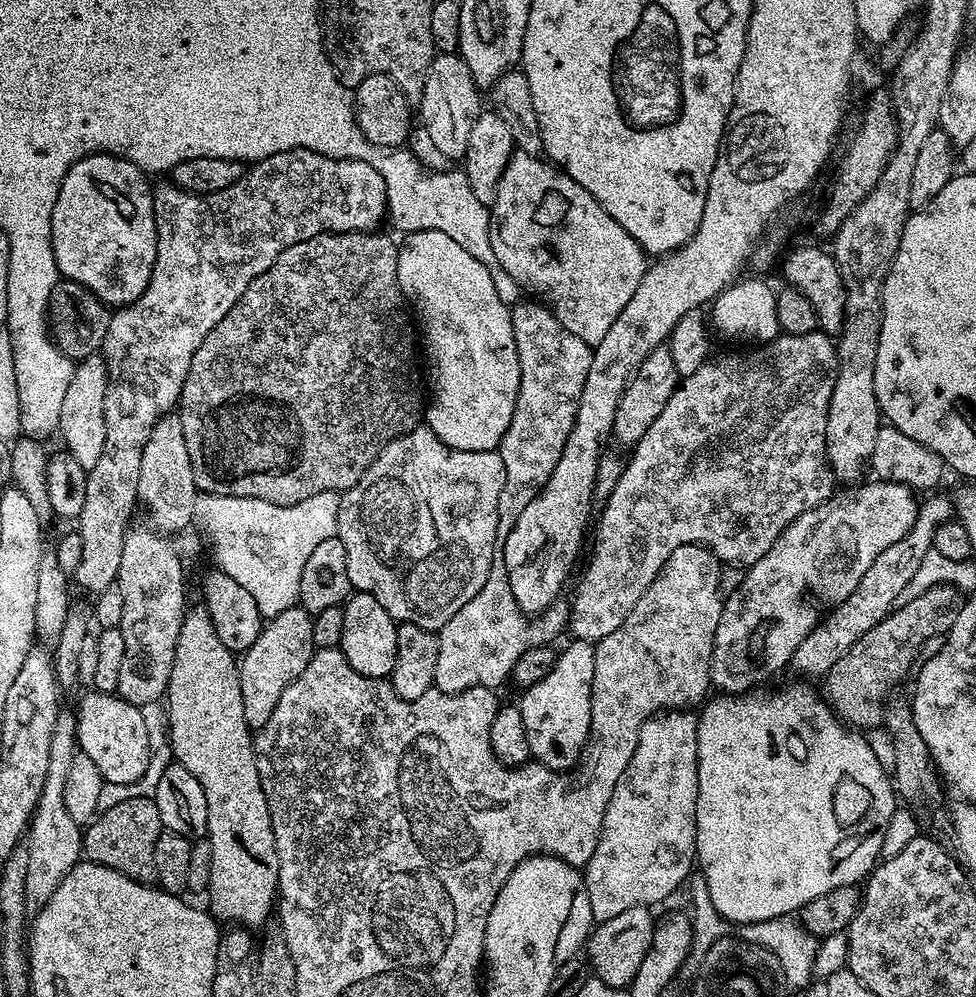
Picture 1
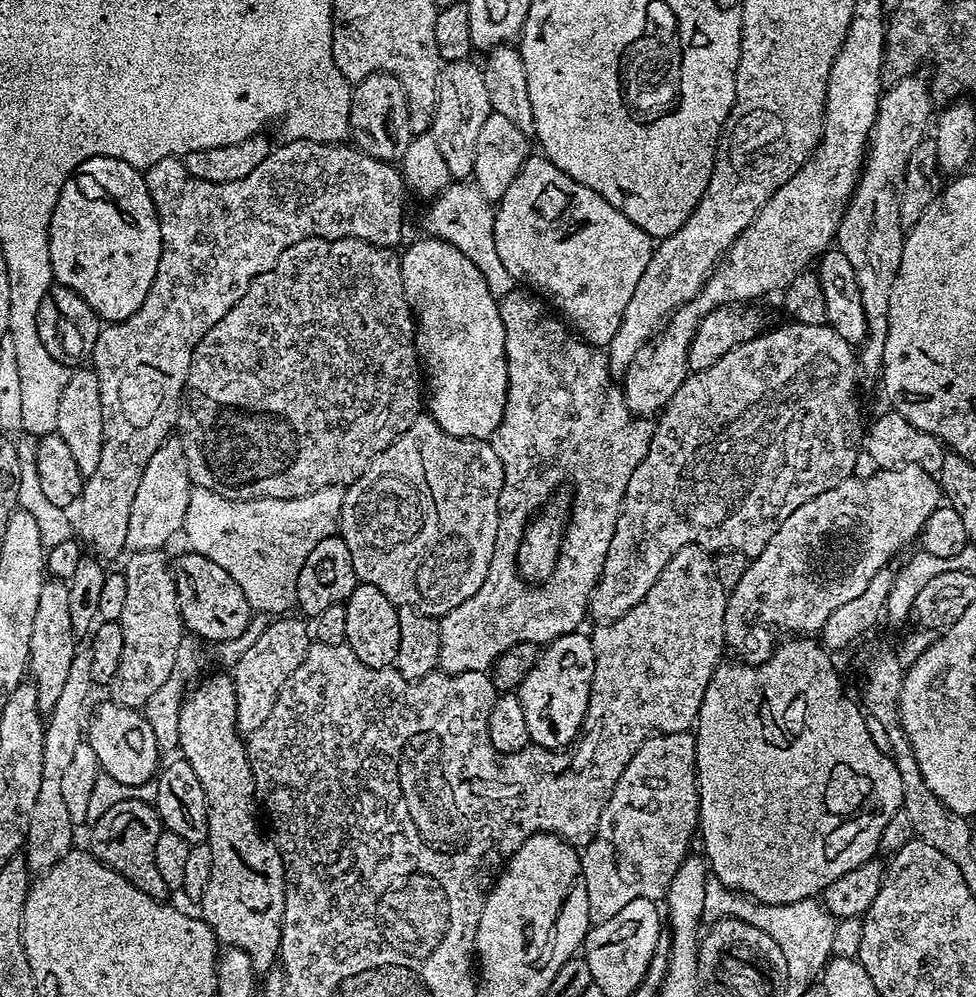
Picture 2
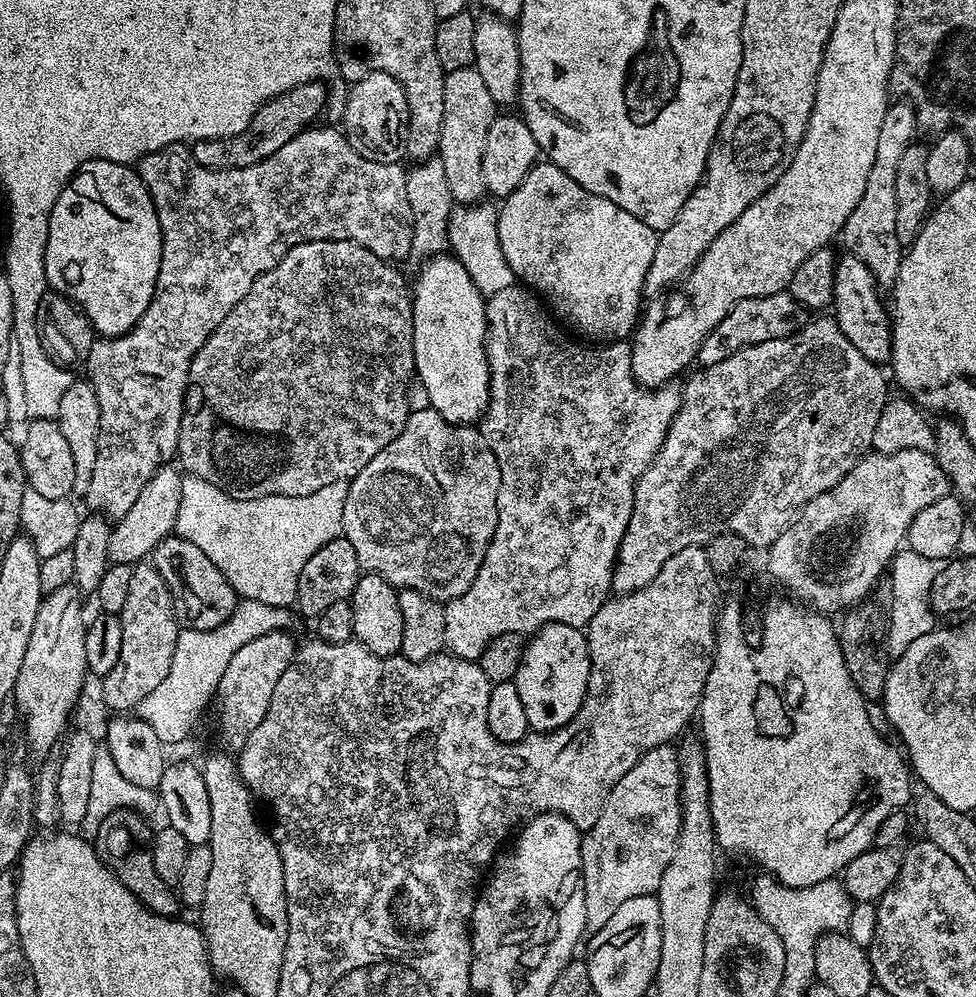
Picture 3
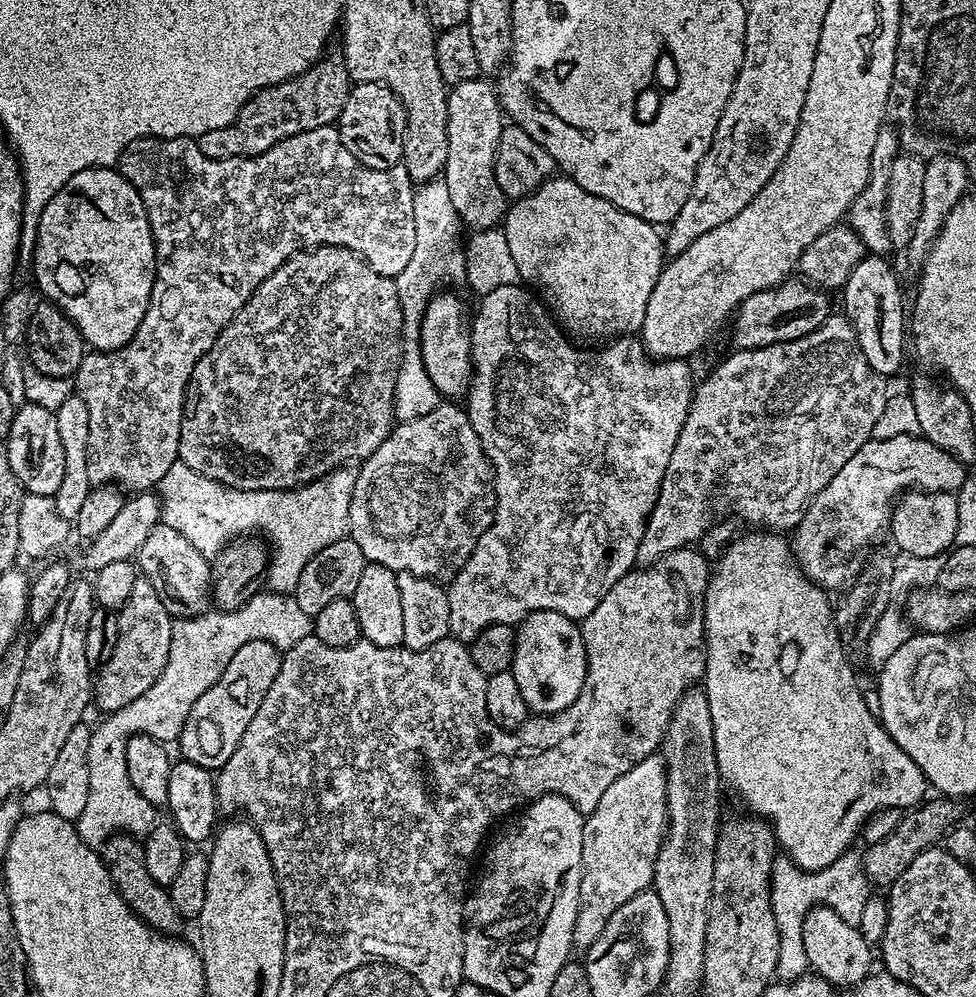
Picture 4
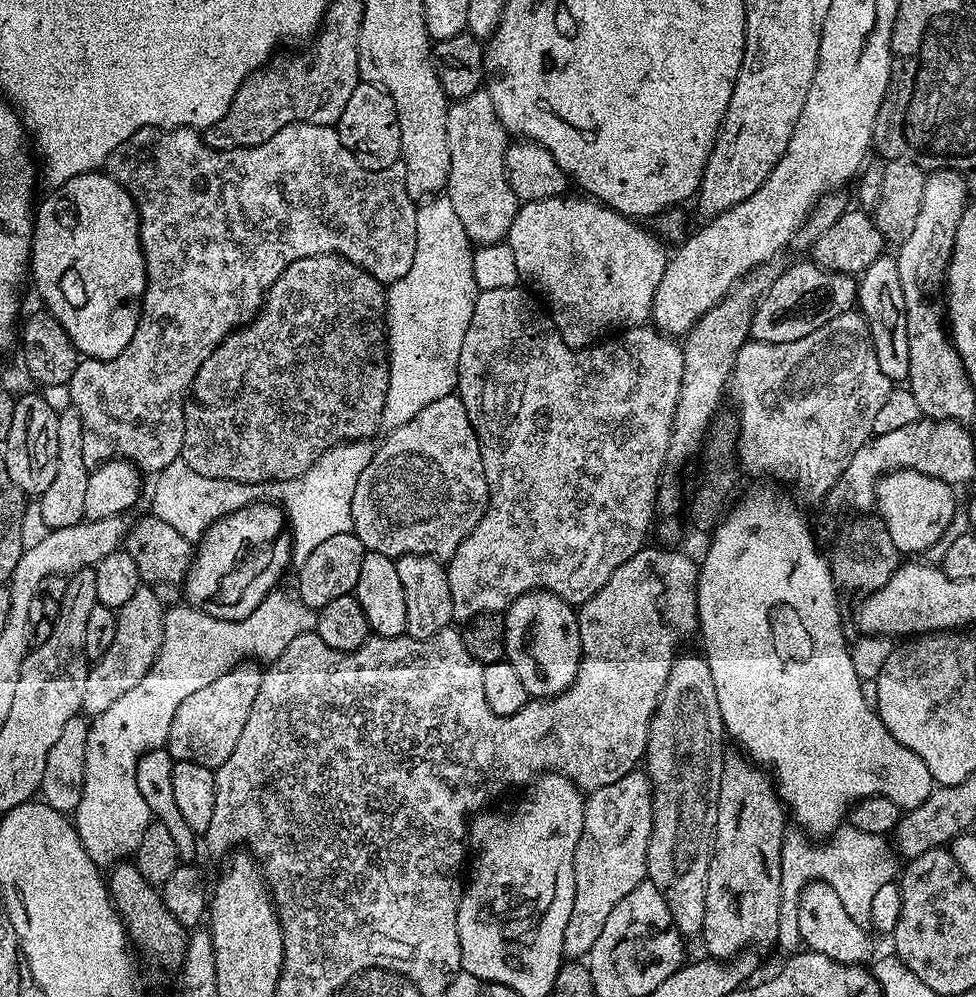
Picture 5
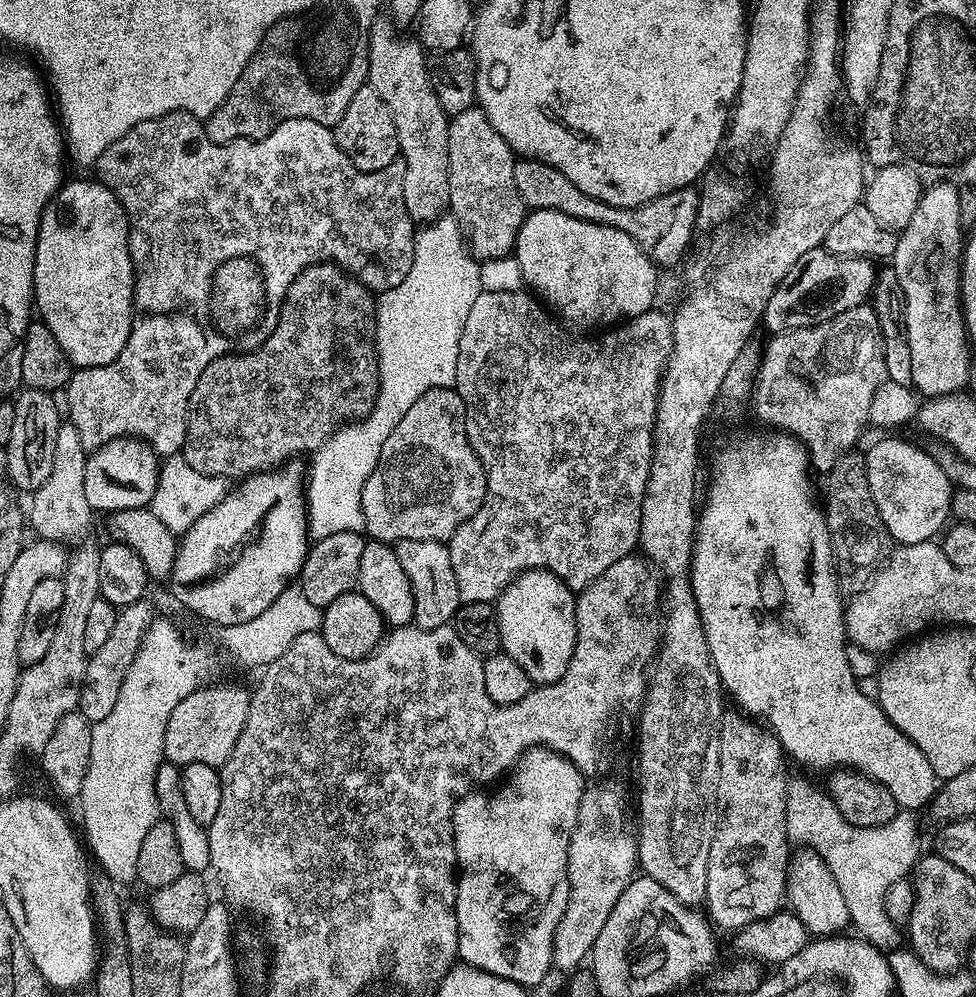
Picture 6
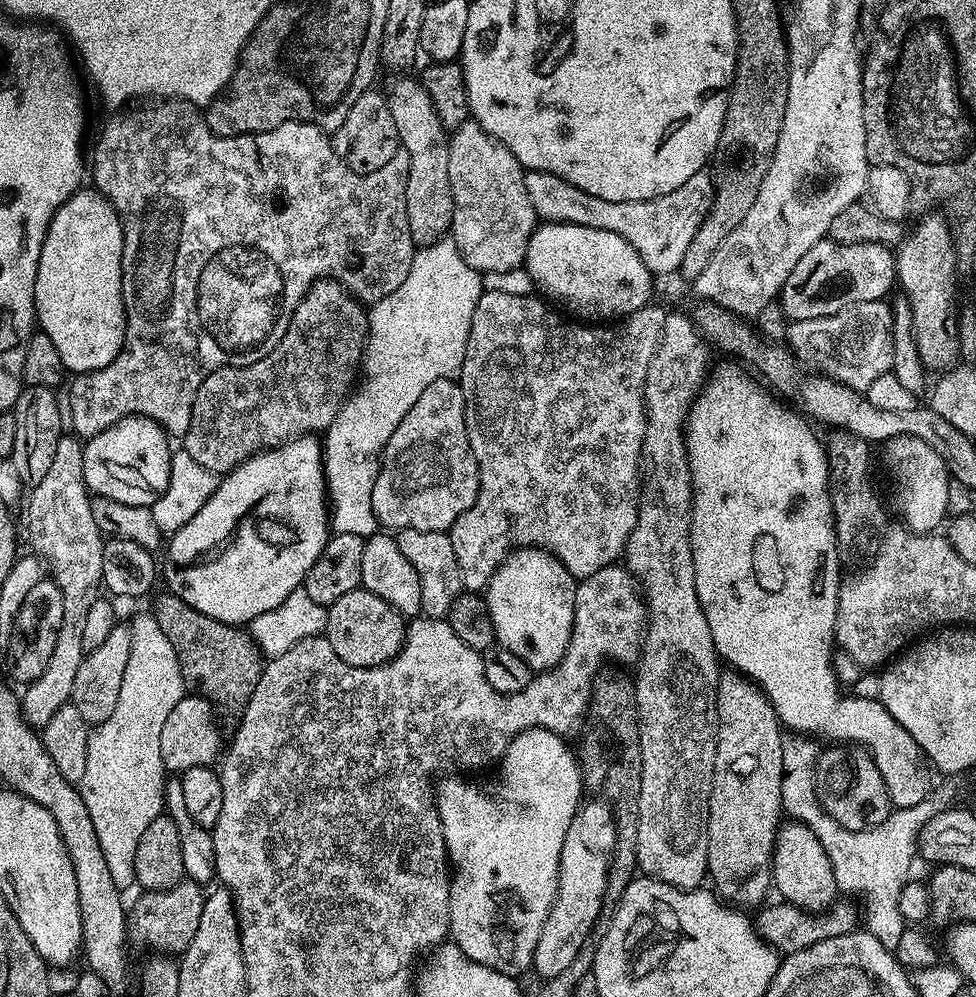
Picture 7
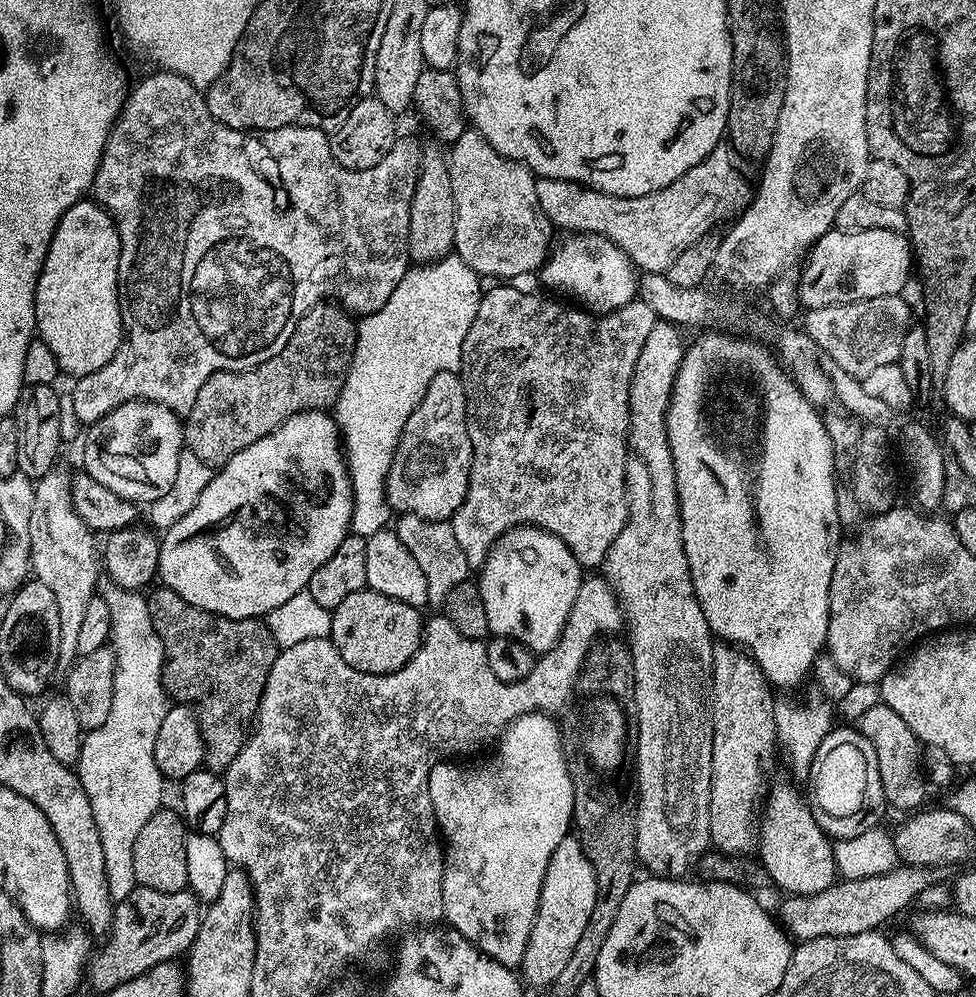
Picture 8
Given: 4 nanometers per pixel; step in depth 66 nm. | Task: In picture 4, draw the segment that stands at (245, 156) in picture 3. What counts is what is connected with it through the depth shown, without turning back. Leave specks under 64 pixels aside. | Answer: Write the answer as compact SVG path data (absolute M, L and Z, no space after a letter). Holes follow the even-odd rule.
M321 58L302 74L257 92L242 106L238 118L234 118L230 126L195 137L202 154L211 160L257 156L299 132L335 125L342 114L342 106L346 106L350 72L343 59L328 59Z

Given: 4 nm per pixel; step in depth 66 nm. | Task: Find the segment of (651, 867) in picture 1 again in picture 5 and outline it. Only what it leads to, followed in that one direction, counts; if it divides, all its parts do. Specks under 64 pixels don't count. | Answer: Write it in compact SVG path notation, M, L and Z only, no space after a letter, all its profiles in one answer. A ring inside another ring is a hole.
M637 770L626 774L626 778L618 778L618 782L610 782L610 786L602 786L598 790L587 793L584 801L584 821L582 834L578 838L578 846L574 854L574 910L570 914L570 922L566 922L566 938L564 954L568 958L587 957L589 950L598 942L598 934L602 934L602 926L606 926L606 918L630 890L645 883L648 875L648 847L652 833L652 781L647 771Z

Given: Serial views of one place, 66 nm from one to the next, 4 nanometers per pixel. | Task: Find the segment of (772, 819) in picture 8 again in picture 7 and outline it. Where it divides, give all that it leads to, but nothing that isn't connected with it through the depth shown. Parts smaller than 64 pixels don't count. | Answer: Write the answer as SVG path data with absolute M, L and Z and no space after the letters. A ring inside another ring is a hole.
M781 823L776 834L776 849L772 855L772 882L775 891L780 891L781 901L805 908L807 912L823 912L838 899L838 889L830 858L822 850L822 842L804 824Z

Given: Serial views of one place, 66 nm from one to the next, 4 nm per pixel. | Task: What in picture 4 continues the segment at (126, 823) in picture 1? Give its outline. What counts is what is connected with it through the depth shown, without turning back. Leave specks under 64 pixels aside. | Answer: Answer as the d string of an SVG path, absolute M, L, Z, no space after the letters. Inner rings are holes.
M127 834L110 837L102 845L102 859L118 894L122 894L130 910L143 924L149 924L155 932L163 932L166 936L179 937L183 933L180 931L186 927L186 921L178 914L167 887L150 878L150 870L146 870L144 846L137 837Z

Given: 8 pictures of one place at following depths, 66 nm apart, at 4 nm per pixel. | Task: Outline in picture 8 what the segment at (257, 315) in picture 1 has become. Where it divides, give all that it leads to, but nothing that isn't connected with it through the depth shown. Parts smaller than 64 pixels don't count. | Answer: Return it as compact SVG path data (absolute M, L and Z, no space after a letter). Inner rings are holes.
M335 302L315 304L298 322L290 342L266 362L241 372L215 372L198 390L194 406L186 413L183 421L184 442L187 451L198 454L202 462L219 466L226 463L234 454L246 450L258 438L266 438L275 428L280 428L286 418L305 410L328 410L340 397L346 374L352 365L352 355L356 345L357 321Z

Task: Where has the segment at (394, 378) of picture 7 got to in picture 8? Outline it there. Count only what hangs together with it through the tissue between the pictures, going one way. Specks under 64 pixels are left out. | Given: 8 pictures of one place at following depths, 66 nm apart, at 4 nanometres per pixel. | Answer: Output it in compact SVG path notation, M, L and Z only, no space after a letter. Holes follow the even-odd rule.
M455 254L443 256L441 260L423 266L409 267L402 282L394 286L394 294L386 298L386 306L382 306L382 310L374 310L356 325L352 365L334 405L334 415L336 423L340 425L342 447L346 453L348 476L352 479L351 531L355 535L370 537L389 523L390 509L384 491L388 485L390 462L402 438L406 418L410 418L418 402L422 402L422 394L426 394L426 386L430 386L430 378L434 378L434 374L459 373L462 342L466 342L466 330L470 330L474 314L478 314L482 295L480 283L480 273L466 266L466 262L462 262L462 258Z

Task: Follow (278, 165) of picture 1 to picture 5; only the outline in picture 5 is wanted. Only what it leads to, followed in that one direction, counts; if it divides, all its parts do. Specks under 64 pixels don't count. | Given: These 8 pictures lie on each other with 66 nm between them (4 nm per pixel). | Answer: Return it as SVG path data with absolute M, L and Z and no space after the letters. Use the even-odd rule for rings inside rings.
M288 124L278 134L274 134L266 142L255 144L253 148L235 148L220 152L211 148L195 128L143 128L114 154L110 154L106 165L109 176L113 176L132 196L140 215L140 245L144 251L144 265L148 275L148 285L144 287L144 302L140 310L140 321L134 330L134 338L130 338L130 346L122 350L112 360L81 359L74 370L74 378L70 378L68 398L71 407L82 418L82 458L91 470L103 464L105 460L128 460L140 469L141 473L158 474L170 462L181 459L180 451L184 441L184 405L192 387L192 380L198 374L202 362L210 358L213 350L237 328L244 327L249 320L256 319L257 312L264 306L265 294L272 289L276 279L294 262L307 256L321 256L331 252L337 256L345 256L362 270L366 270L373 278L387 286L393 284L406 270L410 270L410 262L414 262L416 249L416 210L414 197L406 190L406 166L398 162L386 170L370 170L364 168L342 146L340 135L335 127L326 124Z

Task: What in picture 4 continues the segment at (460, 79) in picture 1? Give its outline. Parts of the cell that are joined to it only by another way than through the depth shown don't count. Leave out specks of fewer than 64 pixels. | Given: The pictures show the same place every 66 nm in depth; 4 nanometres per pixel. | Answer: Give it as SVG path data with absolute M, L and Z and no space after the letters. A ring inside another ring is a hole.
M477 78L453 84L448 94L448 149L442 179L446 182L446 190L450 190L450 198L454 202L454 210L458 210L461 225L468 227L469 224L472 230L497 227L510 207L494 178L496 151L502 130L506 127L506 116L500 106L497 89L493 85L491 88L484 80L487 79Z

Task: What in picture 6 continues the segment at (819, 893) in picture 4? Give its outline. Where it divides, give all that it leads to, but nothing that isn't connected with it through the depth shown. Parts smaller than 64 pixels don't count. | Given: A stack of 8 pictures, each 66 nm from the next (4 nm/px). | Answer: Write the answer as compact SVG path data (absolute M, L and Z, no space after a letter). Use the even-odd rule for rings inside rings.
M796 778L789 779L788 797L786 798L788 839L793 845L800 844L796 846L803 846L824 859L826 866L830 866L830 874L834 874L834 882L838 882L838 887L842 890L842 898L846 898L848 919L854 925L854 928L856 924L857 930L860 931L857 933L869 944L879 948L881 952L889 954L901 947L902 932L897 924L890 922L890 918L886 914L884 899L887 891L896 882L905 879L911 873L922 855L920 828L916 825L915 818L912 817L915 815L911 811L900 810L897 811L894 818L890 818L890 822L886 822L882 826L856 828L850 822L846 822L846 818L842 818L838 806L834 806L832 797L823 791L820 792L812 784L804 785L802 781L796 780Z

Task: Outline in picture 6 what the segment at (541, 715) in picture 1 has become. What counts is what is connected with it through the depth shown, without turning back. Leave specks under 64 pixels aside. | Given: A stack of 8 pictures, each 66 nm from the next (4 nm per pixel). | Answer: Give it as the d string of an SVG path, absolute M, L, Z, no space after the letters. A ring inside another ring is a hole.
M529 568L521 572L512 583L504 588L501 596L494 601L496 617L498 618L498 634L502 651L522 670L526 670L526 678L530 678L533 685L553 684L566 674L570 666L570 658L574 654L576 641L576 596L573 589L567 588L552 572L546 568Z

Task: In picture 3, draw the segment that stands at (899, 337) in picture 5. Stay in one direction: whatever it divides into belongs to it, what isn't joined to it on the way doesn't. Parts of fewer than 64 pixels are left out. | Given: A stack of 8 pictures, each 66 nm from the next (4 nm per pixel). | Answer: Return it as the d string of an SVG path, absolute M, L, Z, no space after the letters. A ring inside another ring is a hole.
M851 254L839 257L836 265L836 281L832 287L831 311L836 325L854 342L854 346L871 364L884 366L892 358L892 322L889 309L880 301L881 289L872 271L859 258Z

